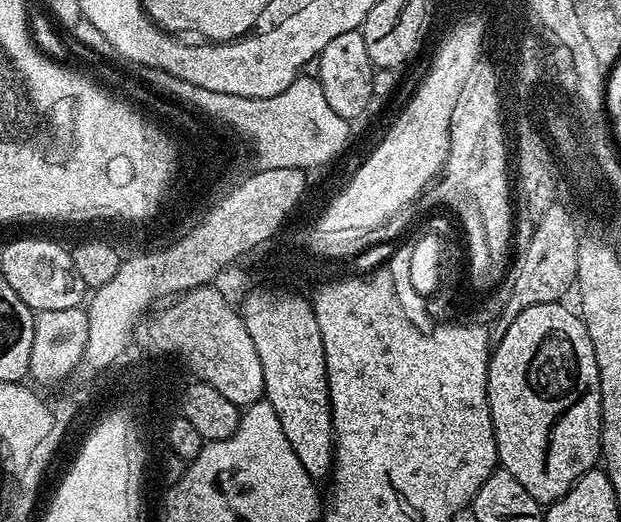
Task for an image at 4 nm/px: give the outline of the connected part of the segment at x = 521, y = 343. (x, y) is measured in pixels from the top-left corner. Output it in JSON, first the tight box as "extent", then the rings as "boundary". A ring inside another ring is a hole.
{"extent":[488,302,602,505],"boundary":[[[563,302],[543,303],[542,305],[530,305],[530,309],[522,309],[522,313],[518,313],[518,317],[514,317],[514,321],[510,325],[510,329],[506,329],[506,333],[491,348],[490,358],[488,360],[488,404],[490,405],[490,417],[492,418],[492,428],[494,429],[494,441],[496,442],[496,458],[499,466],[503,470],[510,473],[510,477],[514,477],[514,481],[518,481],[518,485],[522,485],[522,489],[526,489],[526,493],[530,493],[530,497],[534,497],[534,501],[538,501],[542,505],[547,505],[558,501],[566,493],[570,493],[570,489],[587,471],[593,470],[597,466],[598,460],[601,458],[600,449],[600,414],[602,413],[602,393],[600,392],[600,382],[598,381],[598,361],[594,361],[594,345],[590,345],[590,333],[586,333],[586,325],[580,320],[579,314],[575,310],[572,311],[568,307],[564,307]]]}

